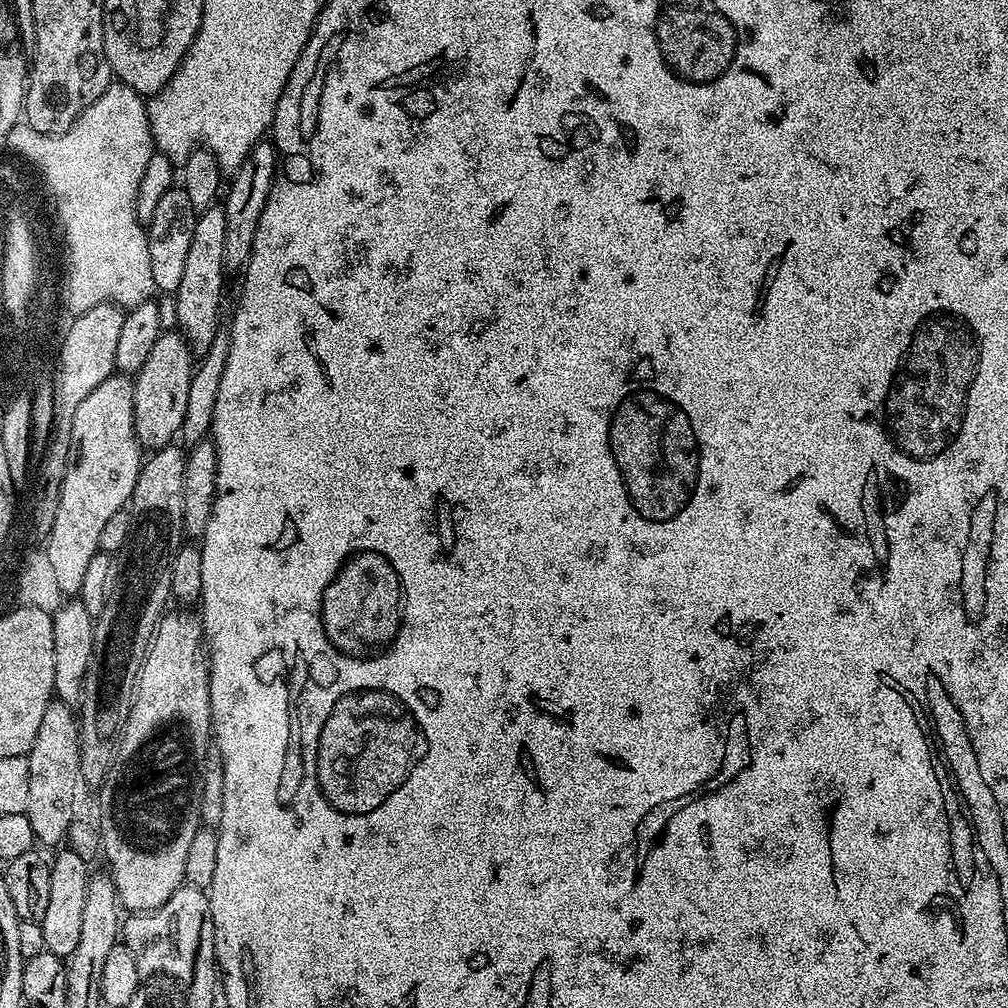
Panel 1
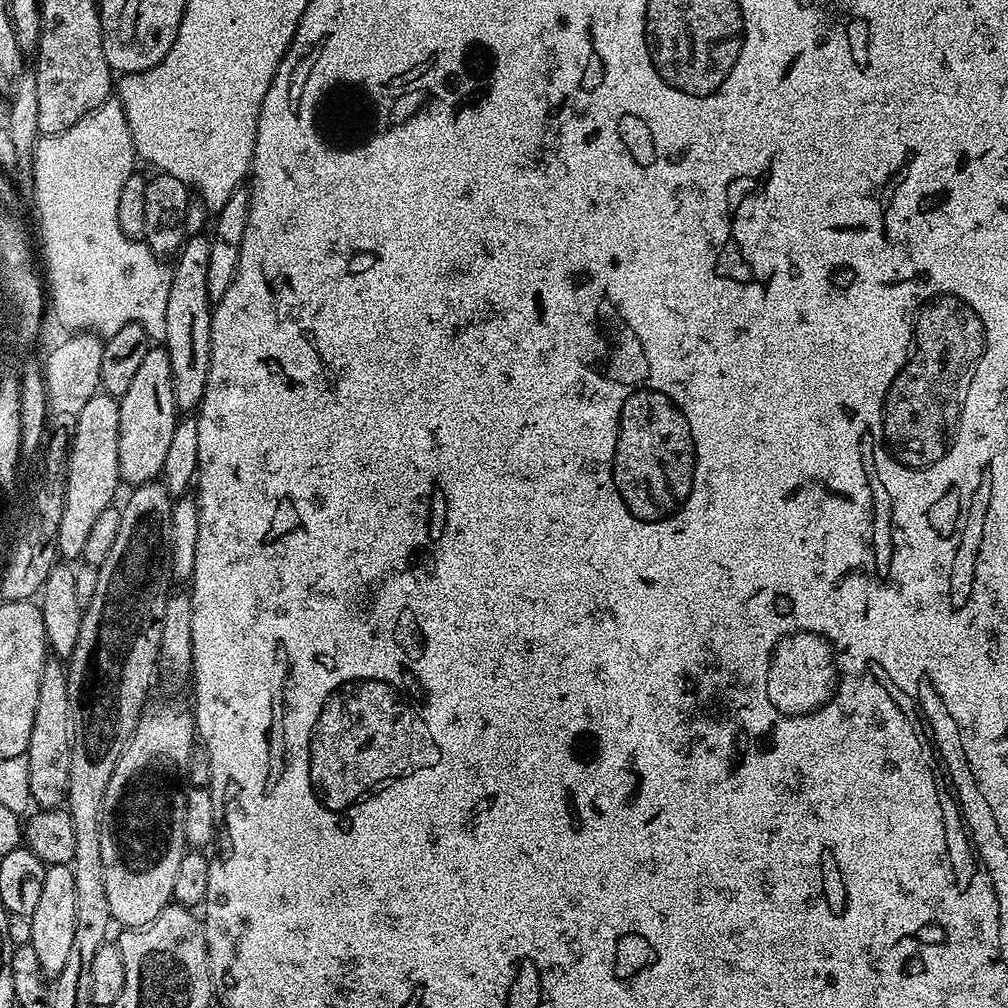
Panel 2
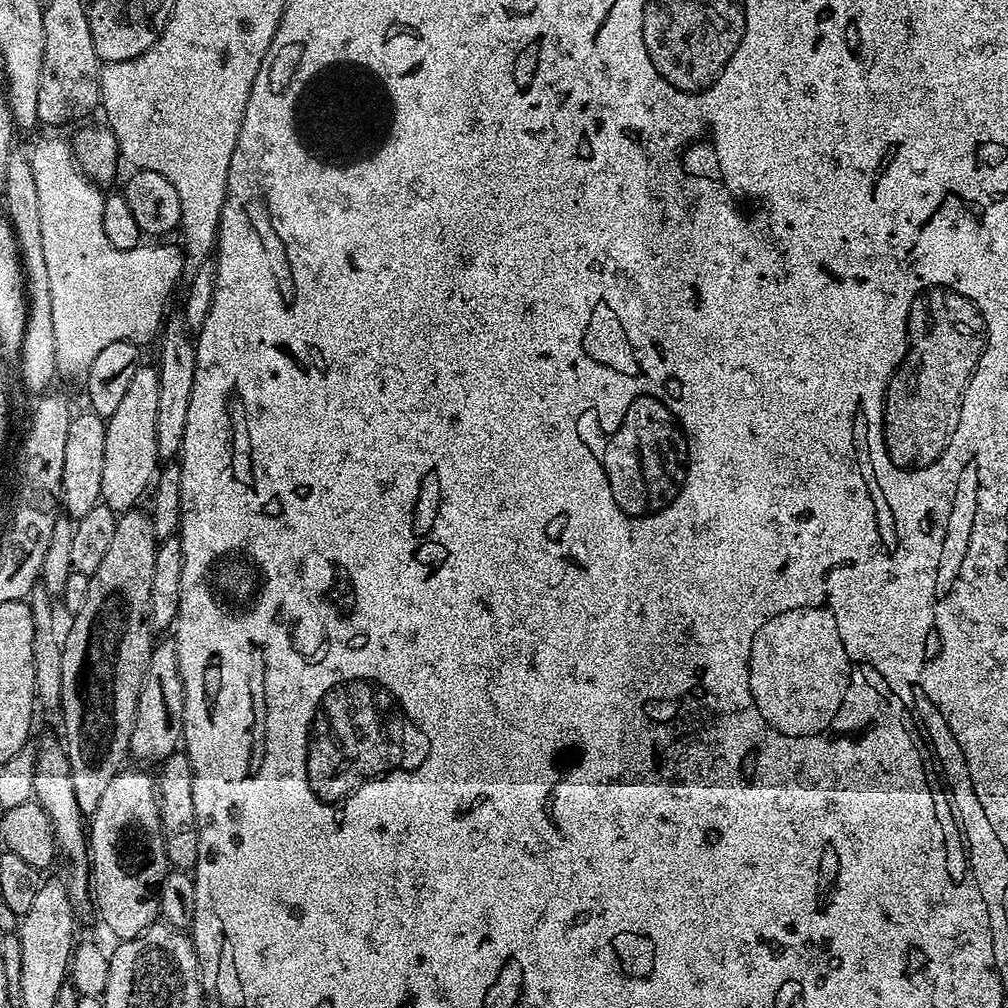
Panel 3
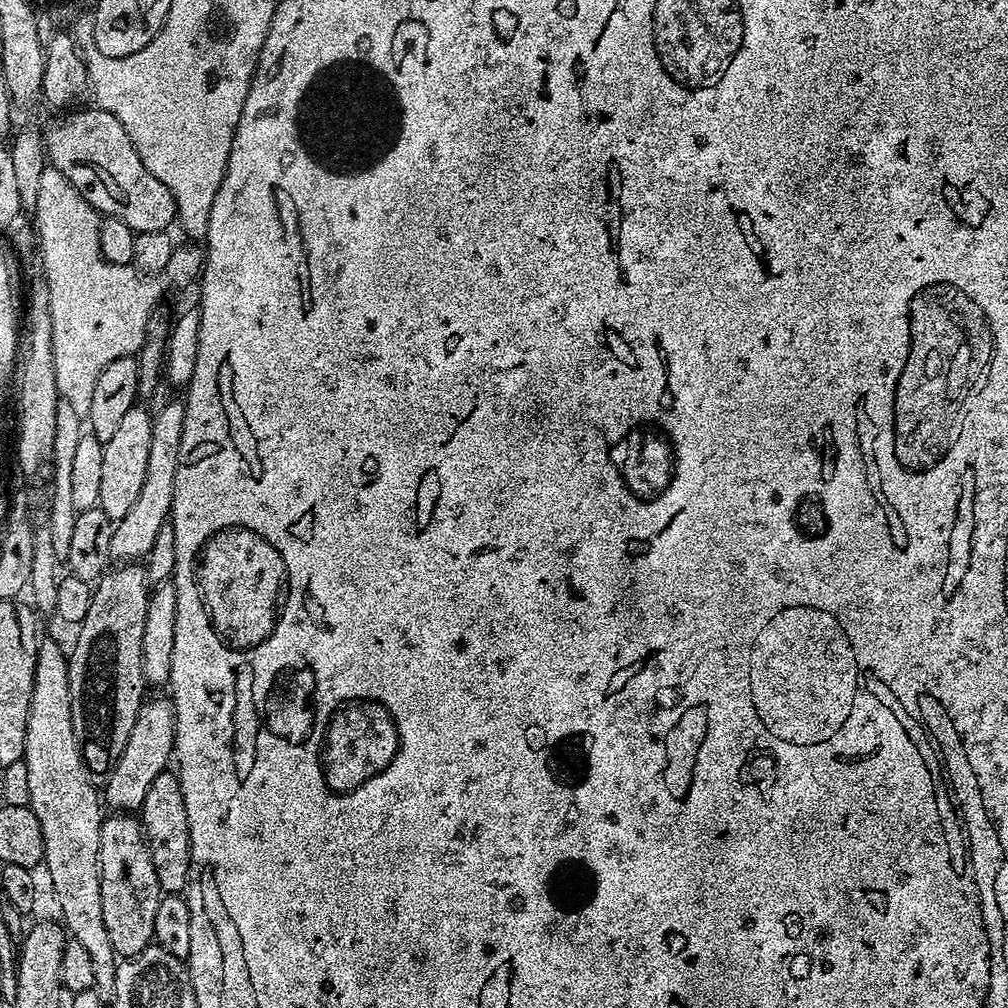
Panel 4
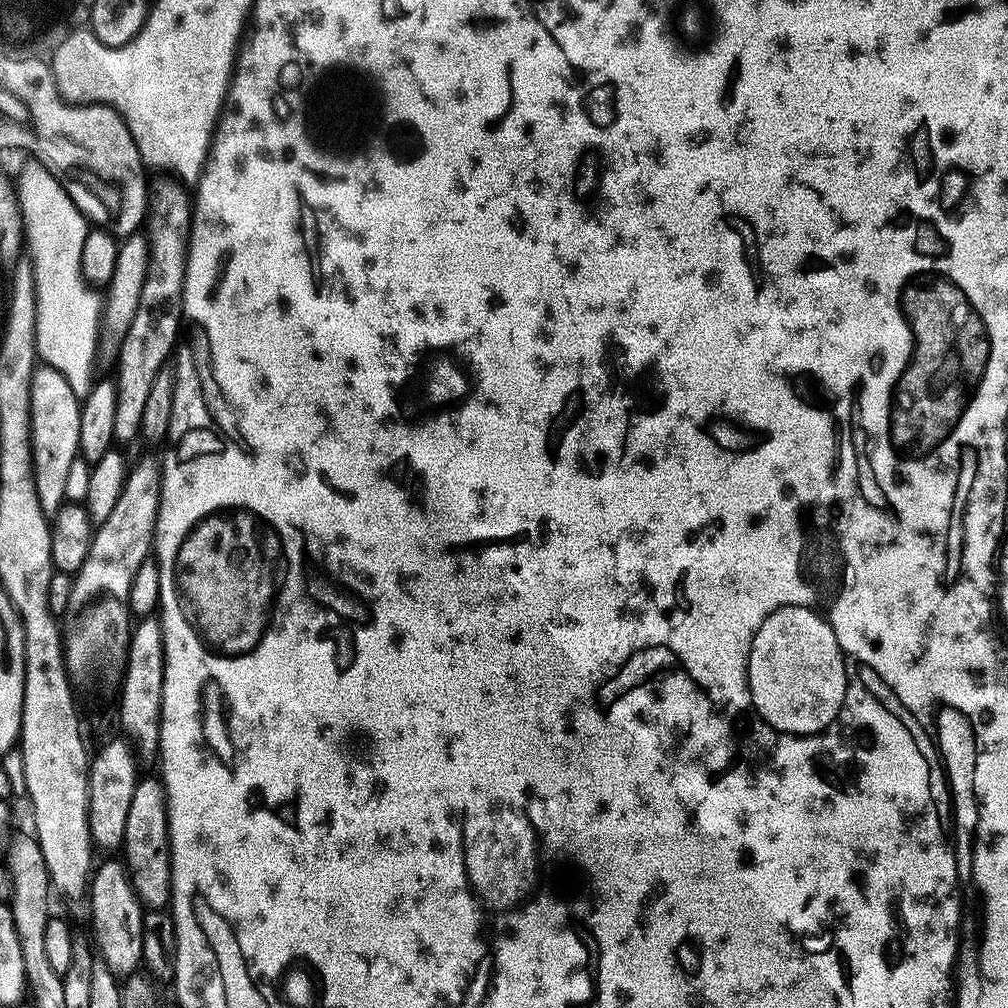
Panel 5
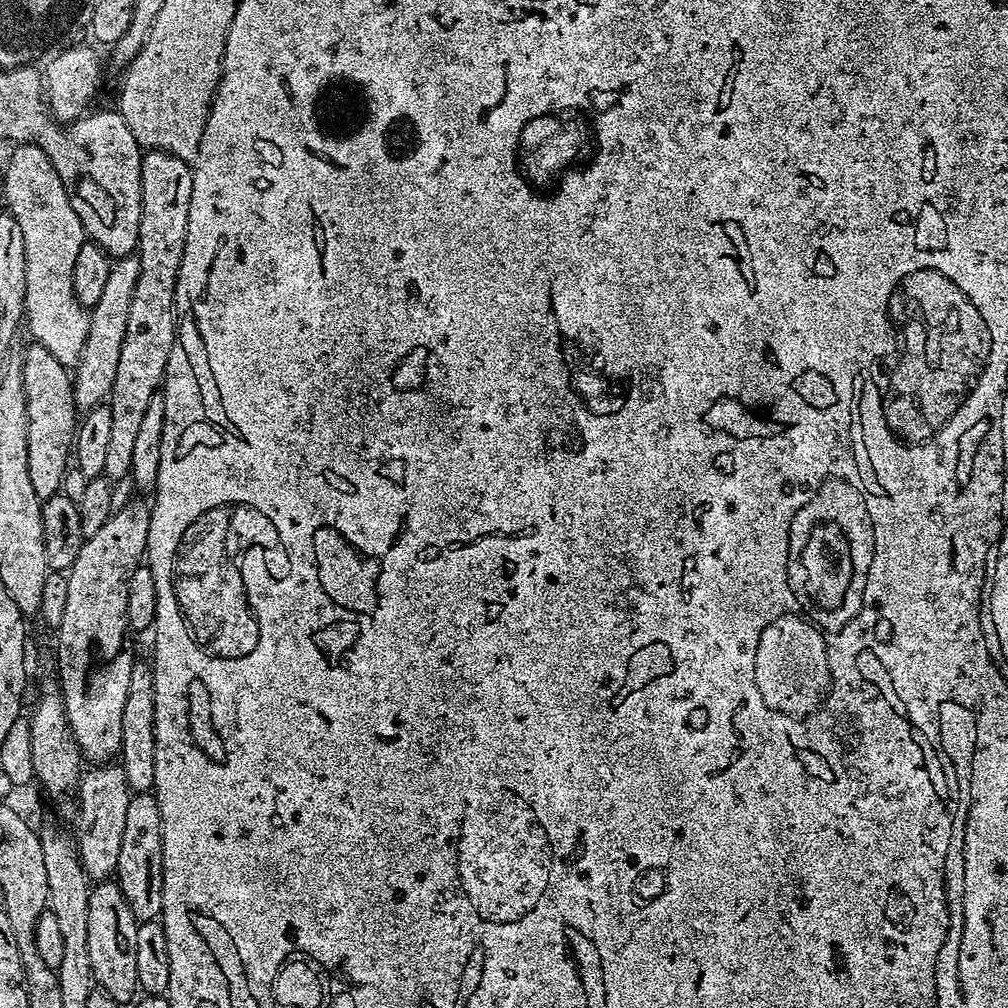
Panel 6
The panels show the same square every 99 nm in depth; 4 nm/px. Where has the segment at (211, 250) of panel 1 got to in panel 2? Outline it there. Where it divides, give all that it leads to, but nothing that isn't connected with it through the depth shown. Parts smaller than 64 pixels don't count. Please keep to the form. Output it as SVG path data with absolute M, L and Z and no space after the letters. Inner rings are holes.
M207 235L190 236L178 249L176 264L171 265L170 295L166 298L166 338L163 348L170 358L174 382L174 402L184 414L197 411L210 374L210 326L213 301L206 294L206 274L210 263L210 239Z

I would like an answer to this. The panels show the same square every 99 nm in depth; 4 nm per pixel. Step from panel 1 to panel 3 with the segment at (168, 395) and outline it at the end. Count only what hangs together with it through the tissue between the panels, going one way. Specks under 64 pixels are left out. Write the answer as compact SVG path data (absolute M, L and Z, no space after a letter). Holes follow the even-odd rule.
M137 367L126 395L114 414L107 417L106 455L102 457L102 490L100 499L117 514L133 511L144 491L157 478L158 465L158 384L159 371L155 367Z

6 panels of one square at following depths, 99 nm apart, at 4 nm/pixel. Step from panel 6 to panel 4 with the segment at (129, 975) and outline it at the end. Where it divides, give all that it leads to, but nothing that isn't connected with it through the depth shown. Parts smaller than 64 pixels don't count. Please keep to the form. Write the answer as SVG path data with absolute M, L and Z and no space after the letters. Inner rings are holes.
M132 814L108 815L100 825L98 846L102 922L110 933L110 946L114 946L117 957L127 958L153 943L154 910L158 910L162 893L139 819Z

